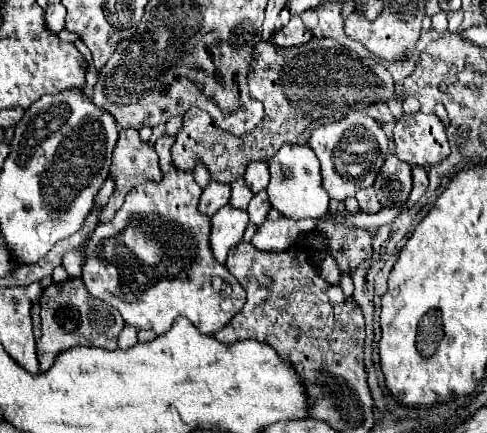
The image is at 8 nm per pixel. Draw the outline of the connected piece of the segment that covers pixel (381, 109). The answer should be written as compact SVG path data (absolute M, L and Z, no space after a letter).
M376 102L376 104L366 106L366 114L376 118L378 122L392 122L394 120L394 116L390 116L390 110L388 110L388 106L384 102Z

